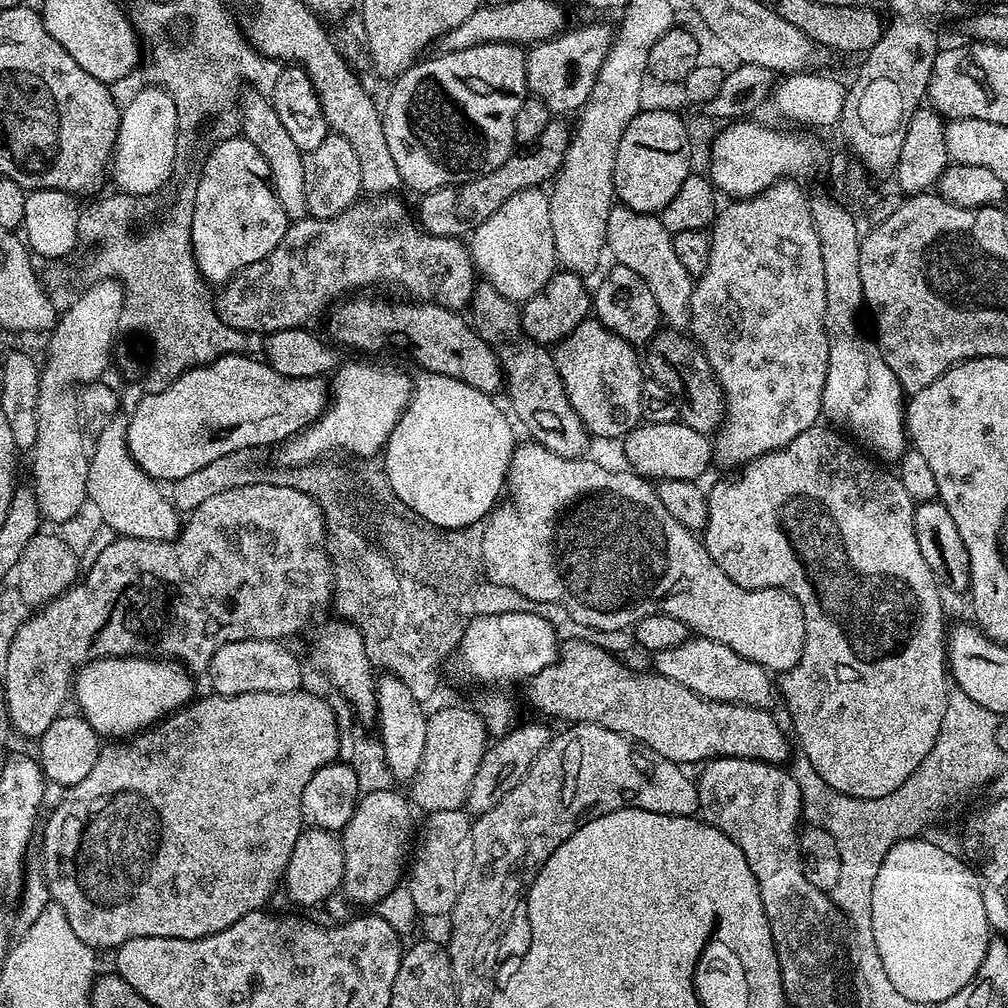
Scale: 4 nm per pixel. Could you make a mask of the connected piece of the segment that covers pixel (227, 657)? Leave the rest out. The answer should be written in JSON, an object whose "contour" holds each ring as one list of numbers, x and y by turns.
{"contour":[[239,640,218,646,208,663,206,679,217,696,237,696,243,692,294,692,301,687,300,664,291,650,278,640]]}

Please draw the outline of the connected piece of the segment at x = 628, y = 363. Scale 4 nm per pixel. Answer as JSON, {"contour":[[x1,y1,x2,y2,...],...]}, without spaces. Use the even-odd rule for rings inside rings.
{"contour":[[595,318,581,322,565,340,559,341,554,348,556,370,566,390,566,398,570,406,582,418,586,430,593,437,601,436,604,440,616,440,628,435,633,428,641,423,640,403,642,402,642,386,646,379,642,360,636,357,637,349,628,340,611,332,607,326]]}

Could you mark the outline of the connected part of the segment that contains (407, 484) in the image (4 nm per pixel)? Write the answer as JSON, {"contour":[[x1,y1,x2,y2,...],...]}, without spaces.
{"contour":[[421,371,419,375,415,377,410,402,382,449,382,467,397,498,426,518,426,522,439,528,468,530,471,524,479,525,487,517,505,491,508,463,518,443,517,437,512,437,513,421,506,412,504,417,503,410,489,393,474,390,474,386,442,374]]}

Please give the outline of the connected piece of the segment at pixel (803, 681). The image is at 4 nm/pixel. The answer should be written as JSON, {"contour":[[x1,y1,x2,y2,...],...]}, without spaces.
{"contour":[[816,423,810,430,802,430,794,442,782,446,773,452,767,452,743,465,729,480,720,480,711,489,707,489,708,521,702,529,704,548,726,570,726,574,738,586,743,588,784,588,798,602,804,611,806,622,806,642,798,662,790,671,783,673,778,680,778,692,784,696,788,707,788,716,792,719,792,728,796,731,796,740,803,753,819,777,838,792,869,800,894,794,914,770,934,750,934,742,942,730,942,714,946,714,946,702,950,691,950,673,946,663,946,627,944,628,944,604,940,601,942,589,936,583,922,550,918,550,918,538,914,534,914,514,916,504,912,496,906,494,899,475,895,471,887,472,875,459,867,460,865,453,851,439,845,438,835,427]]}

